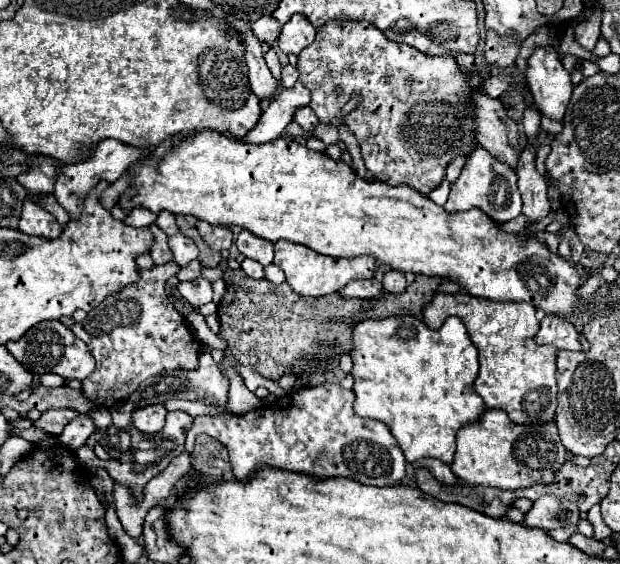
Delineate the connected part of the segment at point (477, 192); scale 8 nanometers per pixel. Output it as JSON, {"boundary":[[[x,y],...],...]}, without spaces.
{"boundary":[[[475,149],[465,161],[465,167],[461,169],[457,181],[451,185],[449,199],[443,207],[449,213],[479,207],[497,223],[507,223],[521,213],[521,195],[517,189],[517,175],[507,163],[501,163],[497,157],[493,157],[485,149]]]}

